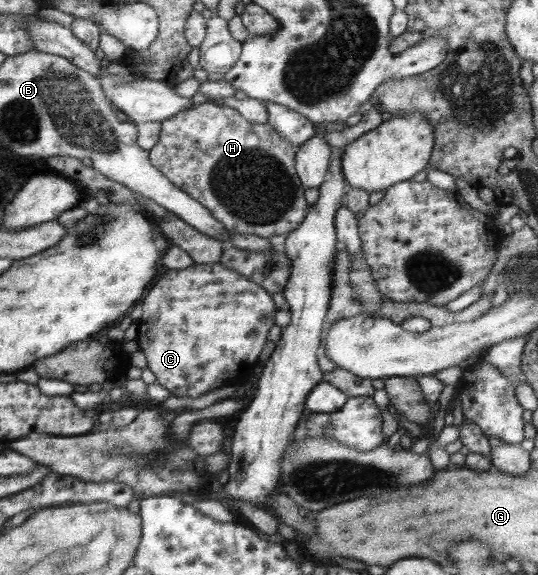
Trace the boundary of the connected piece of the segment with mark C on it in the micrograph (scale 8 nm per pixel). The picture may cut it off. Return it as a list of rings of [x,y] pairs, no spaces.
[[[208,263],[208,264],[192,264],[186,269],[170,270],[167,269],[163,275],[160,275],[158,279],[151,284],[150,289],[146,292],[146,297],[142,299],[141,303],[142,317],[136,322],[136,336],[135,341],[137,347],[146,358],[146,366],[155,376],[155,382],[158,385],[164,387],[164,389],[170,392],[170,395],[178,397],[200,397],[204,393],[212,391],[218,387],[227,385],[237,385],[247,377],[248,373],[256,365],[258,355],[262,351],[262,345],[266,341],[266,333],[270,330],[272,325],[275,325],[275,311],[276,304],[273,301],[272,296],[265,291],[260,284],[254,283],[248,277],[241,276],[238,272],[233,272],[229,268],[224,267],[220,263]]]

